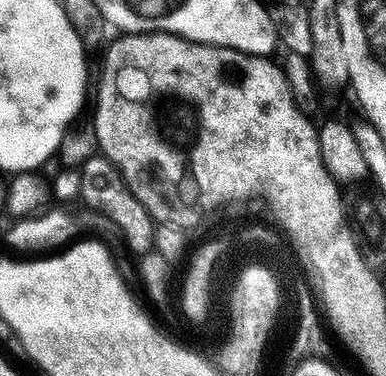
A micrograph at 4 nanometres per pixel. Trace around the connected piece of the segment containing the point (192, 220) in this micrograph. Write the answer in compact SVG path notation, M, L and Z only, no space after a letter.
M125 33L117 39L109 48L106 46L105 60L102 61L101 67L101 84L97 87L97 108L93 111L93 120L91 120L91 126L97 138L97 145L100 154L107 158L115 164L117 171L123 177L123 181L131 189L131 193L135 193L137 200L143 205L143 209L147 209L147 213L156 221L157 223L174 223L180 227L186 229L192 229L201 218L204 217L208 211L213 211L216 209L220 203L225 205L236 204L236 200L233 195L241 195L241 191L245 191L245 196L249 200L249 175L257 175L257 159L297 159L297 155L301 155L301 159L305 159L305 155L309 155L309 159L317 159L320 155L319 153L319 141L317 140L317 127L315 123L312 123L310 116L300 111L295 105L295 101L292 100L292 95L289 92L289 87L287 83L287 77L284 76L282 68L278 66L277 63L273 64L272 58L263 55L248 55L242 51L236 51L230 47L216 47L210 43L192 43L189 39L180 39L178 35L162 35L160 33Z

